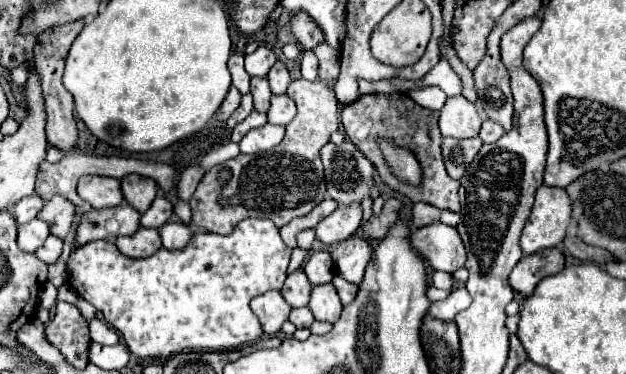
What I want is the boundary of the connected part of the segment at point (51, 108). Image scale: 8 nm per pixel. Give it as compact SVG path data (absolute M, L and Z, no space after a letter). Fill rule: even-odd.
M76 21L72 25L62 25L62 27L54 27L54 29L46 29L34 47L34 63L36 69L40 73L40 81L42 81L42 95L44 95L44 105L46 105L46 141L48 145L60 149L62 153L74 151L78 145L78 129L76 129L76 121L74 121L74 103L72 103L72 95L70 91L62 85L62 75L64 75L64 63L70 51L70 45L74 43L76 35L82 31L82 21Z

